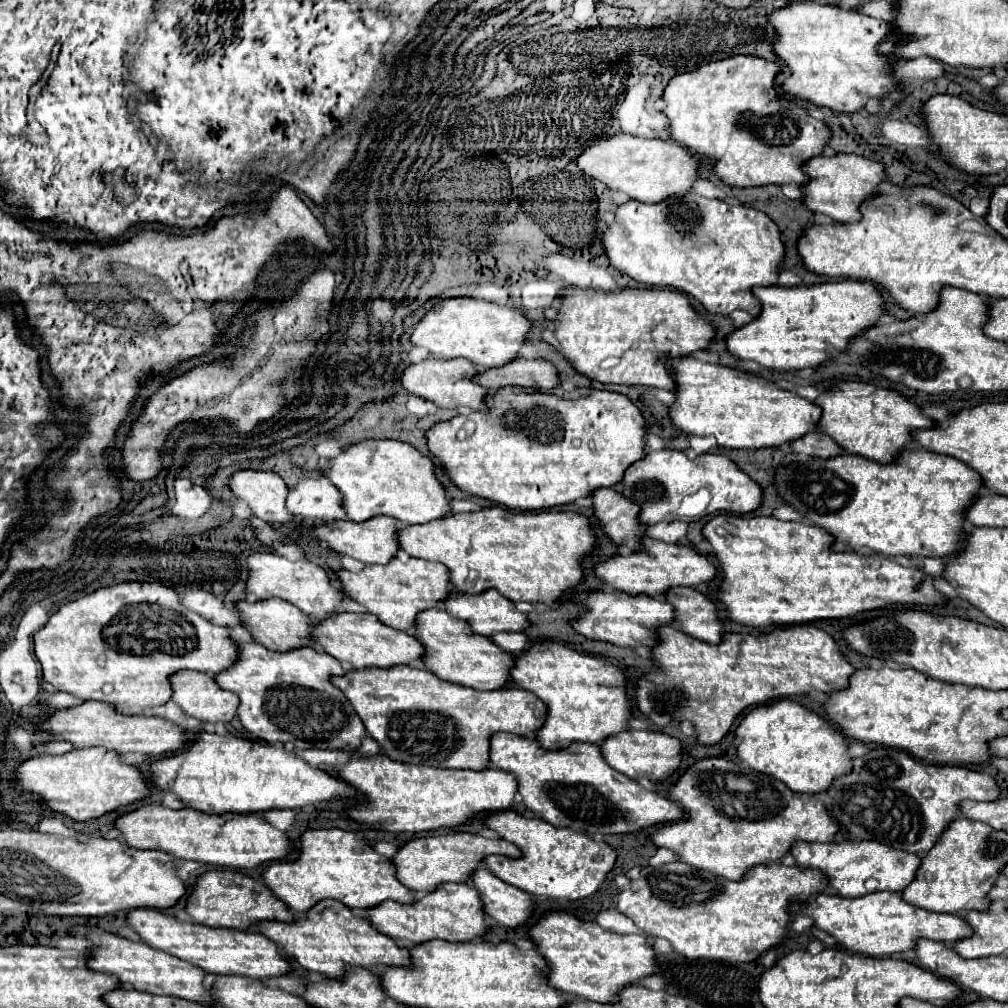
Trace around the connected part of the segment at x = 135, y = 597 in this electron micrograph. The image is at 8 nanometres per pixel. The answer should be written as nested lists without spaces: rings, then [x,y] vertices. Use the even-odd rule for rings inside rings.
[[[118,583],[68,601],[38,633],[34,633],[34,645],[46,683],[82,701],[104,701],[124,715],[134,715],[146,707],[164,705],[172,697],[168,677],[174,671],[194,669],[216,675],[220,669],[230,667],[236,659],[236,643],[228,637],[226,629],[184,609],[178,603],[178,595],[160,583]]]

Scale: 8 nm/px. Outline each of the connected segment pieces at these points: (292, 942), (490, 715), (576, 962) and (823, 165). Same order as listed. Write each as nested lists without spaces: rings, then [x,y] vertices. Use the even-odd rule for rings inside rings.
[[[318,901],[302,917],[296,917],[292,923],[284,921],[260,921],[254,925],[254,931],[262,933],[274,941],[290,959],[296,959],[308,971],[322,973],[326,977],[340,977],[344,965],[374,969],[378,965],[408,965],[408,949],[400,947],[392,937],[378,933],[362,913],[354,913],[342,903]]]
[[[410,665],[396,667],[366,667],[356,669],[350,675],[332,677],[332,683],[346,695],[358,717],[362,719],[368,735],[378,741],[384,755],[394,761],[404,763],[422,763],[446,769],[484,769],[488,767],[488,735],[496,731],[532,735],[538,729],[546,715],[546,705],[530,691],[506,685],[496,691],[478,691],[464,685],[452,685],[438,679],[426,669],[416,669]]]
[[[566,911],[542,913],[538,921],[530,925],[528,937],[546,961],[548,985],[588,1001],[614,1001],[618,989],[652,975],[656,969],[654,949],[646,943],[646,935],[618,935]]]
[[[836,153],[832,157],[818,155],[814,159],[808,159],[802,171],[808,175],[808,181],[802,185],[802,191],[804,191],[802,205],[808,211],[824,213],[832,217],[834,221],[842,221],[842,223],[858,221],[860,219],[858,205],[868,195],[874,195],[878,183],[884,181],[884,169],[880,163],[852,155],[852,153]]]

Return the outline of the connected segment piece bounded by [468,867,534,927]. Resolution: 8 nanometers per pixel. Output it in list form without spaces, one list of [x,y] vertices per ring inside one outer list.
[[[476,867],[468,883],[480,893],[484,913],[498,925],[518,927],[528,921],[534,903],[522,889],[500,881],[486,867]]]

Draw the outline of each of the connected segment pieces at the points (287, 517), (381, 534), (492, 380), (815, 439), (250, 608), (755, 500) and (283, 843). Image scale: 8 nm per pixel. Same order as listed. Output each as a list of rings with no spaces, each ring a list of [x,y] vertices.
[[[238,469],[228,477],[228,487],[236,499],[248,503],[254,517],[276,525],[292,521],[292,515],[284,505],[288,487],[278,473]]]
[[[376,515],[368,521],[356,523],[356,521],[332,521],[332,523],[318,523],[310,529],[310,533],[318,539],[324,541],[332,551],[350,555],[362,563],[388,563],[390,555],[396,555],[398,551],[398,539],[396,539],[398,523],[396,519],[388,515]]]
[[[516,357],[502,367],[476,373],[474,381],[486,389],[498,389],[504,385],[552,389],[558,385],[558,371],[550,361]]]
[[[812,431],[808,435],[802,435],[790,441],[788,447],[794,453],[806,455],[806,457],[832,457],[842,453],[842,449],[828,435],[822,435],[822,431]]]
[[[256,599],[256,601],[236,601],[234,603],[242,625],[248,629],[252,639],[268,649],[274,651],[288,651],[288,647],[302,647],[302,645],[312,645],[310,639],[310,629],[312,629],[312,619],[306,617],[300,609],[292,607],[288,601],[282,599]]]
[[[660,449],[648,451],[640,461],[632,463],[622,481],[614,485],[614,489],[630,499],[634,505],[640,507],[640,521],[644,525],[654,525],[660,521],[670,521],[670,513],[674,513],[682,499],[690,493],[696,493],[700,487],[706,487],[711,495],[707,514],[724,513],[750,513],[758,509],[762,501],[762,491],[756,481],[752,481],[746,473],[742,473],[734,461],[726,455],[702,453],[696,459],[688,459],[684,451],[678,449]]]
[[[158,803],[144,805],[140,809],[122,813],[114,827],[122,833],[122,841],[136,849],[158,849],[170,853],[176,859],[192,859],[198,863],[252,869],[256,865],[284,859],[290,851],[288,835],[252,813],[224,813],[212,815],[190,807],[170,809]]]

